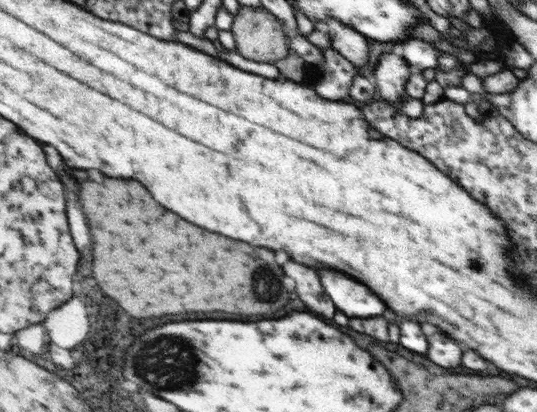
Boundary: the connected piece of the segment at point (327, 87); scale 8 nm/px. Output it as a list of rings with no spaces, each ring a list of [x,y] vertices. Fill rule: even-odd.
[[[326,48],[320,52],[324,55],[322,62],[320,64],[307,64],[305,67],[306,72],[308,72],[308,86],[328,101],[349,100],[349,88],[353,85],[353,77],[357,75],[356,68],[332,48]]]

